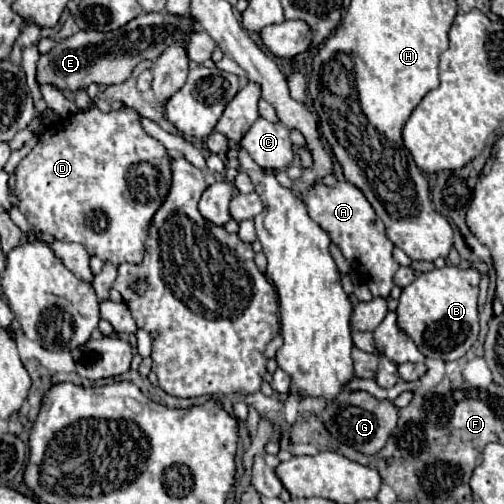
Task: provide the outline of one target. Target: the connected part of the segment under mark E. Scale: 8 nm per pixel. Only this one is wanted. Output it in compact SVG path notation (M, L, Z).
M141 12L127 26L105 34L97 30L77 32L61 40L51 52L39 58L37 82L53 84L59 90L71 90L71 92L77 92L79 88L91 84L105 84L105 86L119 84L131 76L133 68L139 62L155 60L159 54L163 54L167 46L185 42L193 32L195 32L195 18L191 14L175 16L169 12L159 12L159 14Z

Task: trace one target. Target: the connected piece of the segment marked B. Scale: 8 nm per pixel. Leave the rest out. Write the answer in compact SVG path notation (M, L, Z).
M445 266L419 274L409 286L403 288L397 306L397 326L415 342L425 358L453 362L465 356L465 352L473 346L479 334L479 280L481 274L477 270Z

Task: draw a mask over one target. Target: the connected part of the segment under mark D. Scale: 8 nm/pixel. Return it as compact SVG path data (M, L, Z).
M97 108L77 112L67 120L53 122L41 132L35 148L17 166L19 210L35 230L47 232L57 240L77 242L91 256L113 264L139 264L145 252L145 236L153 214L163 204L171 186L169 154L165 146L145 134L135 110L113 110L103 114Z

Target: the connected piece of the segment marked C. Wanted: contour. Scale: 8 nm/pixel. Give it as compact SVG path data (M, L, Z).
M257 118L249 132L241 138L239 148L245 150L261 168L283 170L293 160L289 130L281 122Z

